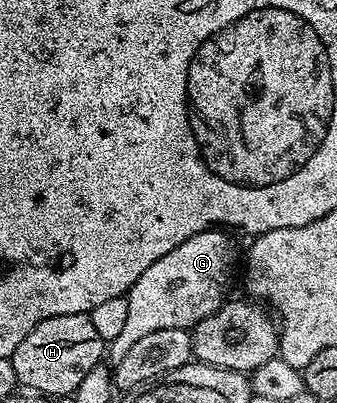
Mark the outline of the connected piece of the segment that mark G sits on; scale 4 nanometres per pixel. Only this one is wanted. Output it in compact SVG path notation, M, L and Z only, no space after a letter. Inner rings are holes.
M205 229L162 255L136 279L126 295L127 317L120 335L108 343L107 362L120 364L138 339L153 331L191 329L225 304L225 293L236 263L236 247L223 230Z

